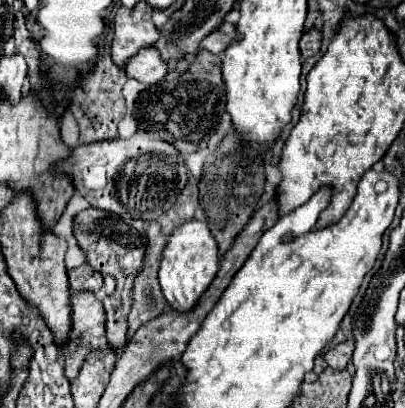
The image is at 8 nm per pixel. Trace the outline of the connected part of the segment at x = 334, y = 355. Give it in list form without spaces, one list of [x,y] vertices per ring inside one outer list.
[[[349,339],[349,341],[345,341],[345,343],[341,343],[341,345],[333,347],[333,349],[329,349],[329,351],[325,353],[325,361],[329,363],[331,369],[339,369],[339,371],[341,371],[341,369],[345,369],[347,363],[351,361],[353,349],[355,349],[355,341]]]

